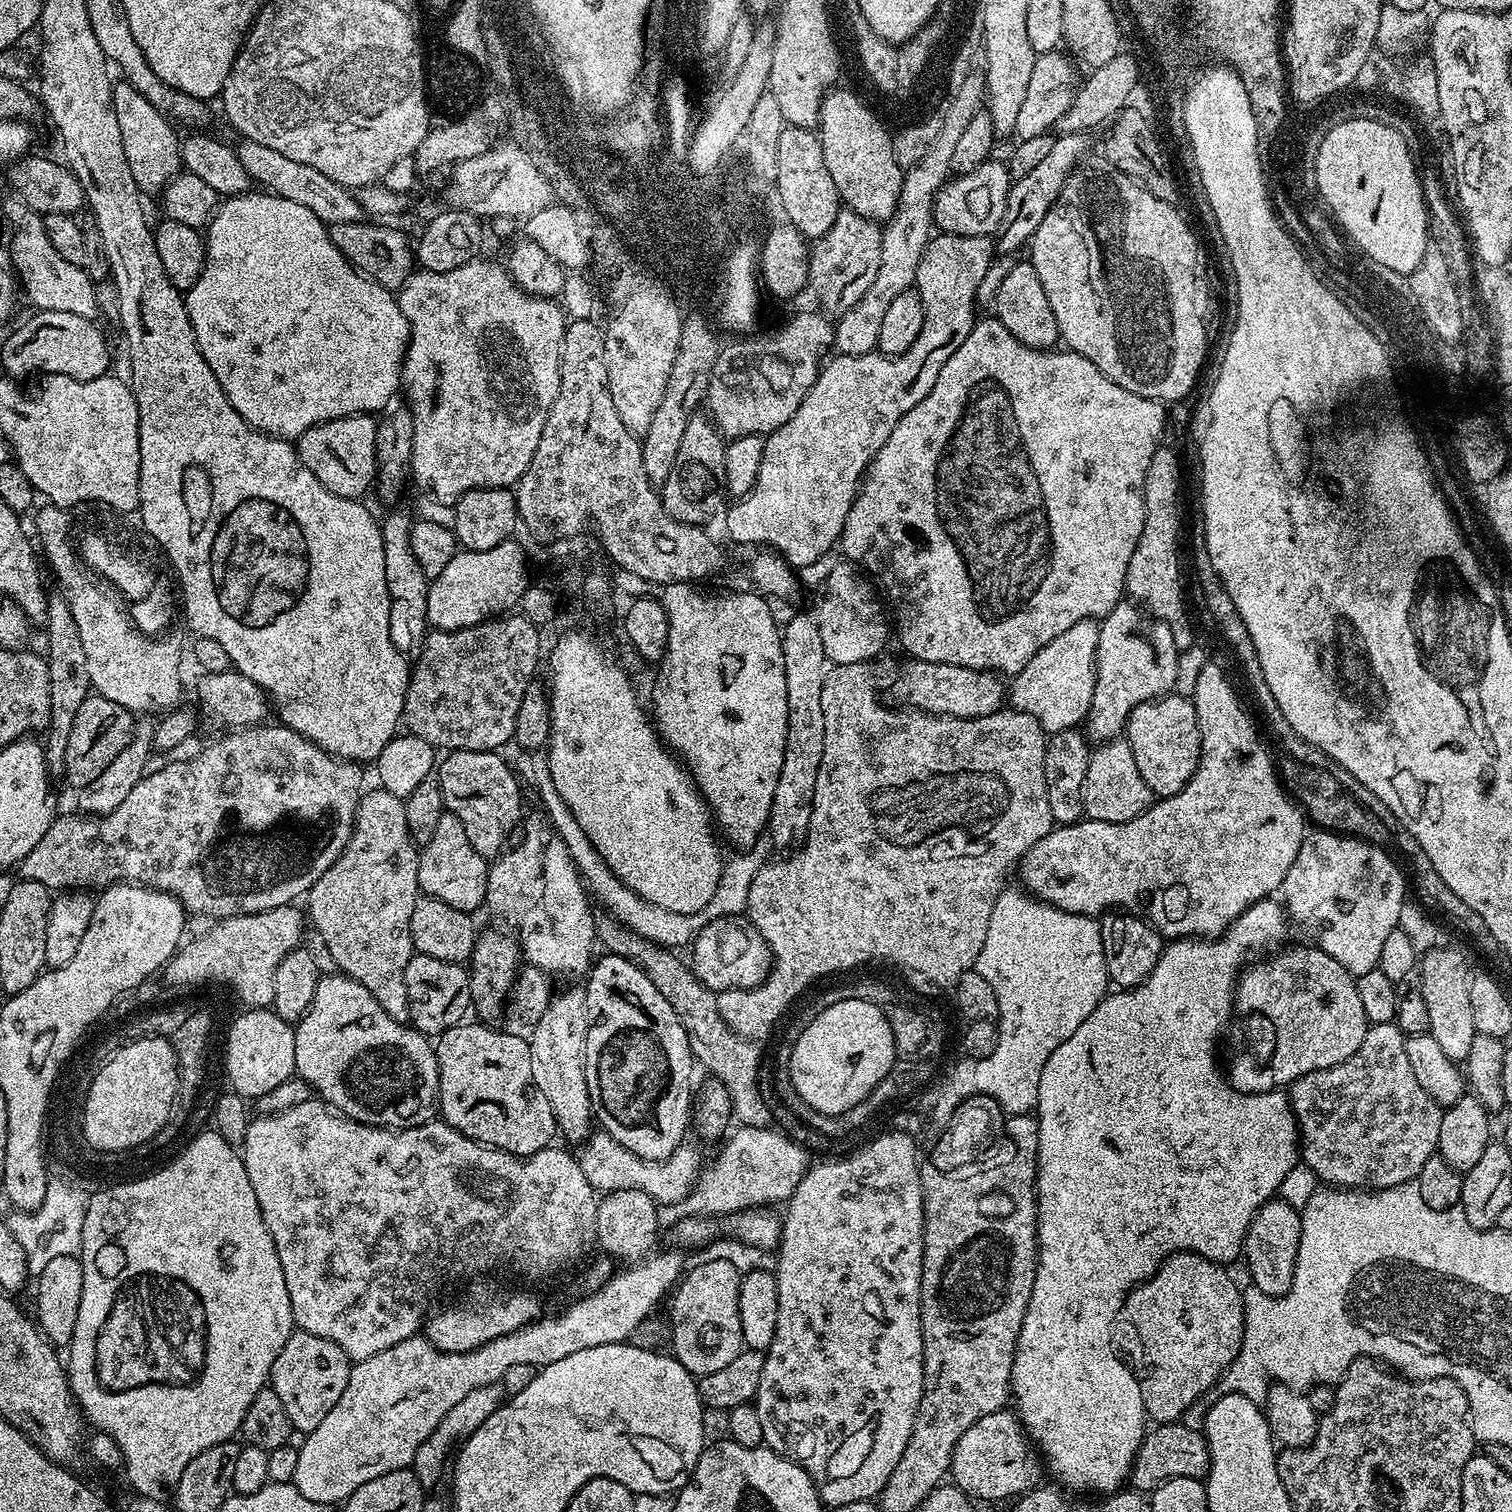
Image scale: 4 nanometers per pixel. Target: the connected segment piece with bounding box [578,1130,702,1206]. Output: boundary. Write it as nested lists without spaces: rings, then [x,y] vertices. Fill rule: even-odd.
[[[603,1130],[593,1131],[587,1140],[583,1141],[578,1159],[582,1166],[582,1174],[595,1188],[597,1193],[607,1194],[633,1188],[650,1194],[650,1198],[656,1200],[660,1206],[675,1206],[678,1201],[684,1199],[692,1191],[693,1184],[700,1178],[702,1163],[700,1164],[700,1152],[696,1148],[682,1146],[670,1154],[665,1160],[643,1160],[634,1155],[622,1142],[618,1142],[610,1133]]]

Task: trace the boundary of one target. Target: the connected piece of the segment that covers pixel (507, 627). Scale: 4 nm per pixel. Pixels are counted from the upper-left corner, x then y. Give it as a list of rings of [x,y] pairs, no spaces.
[[[519,614],[493,618],[462,630],[429,631],[423,637],[420,657],[414,660],[409,675],[402,717],[405,729],[424,739],[436,740],[438,736],[444,736],[448,738],[447,747],[452,750],[464,748],[487,752],[503,749],[502,746],[514,737],[518,708],[534,676],[532,671],[540,652],[540,632],[537,625]]]

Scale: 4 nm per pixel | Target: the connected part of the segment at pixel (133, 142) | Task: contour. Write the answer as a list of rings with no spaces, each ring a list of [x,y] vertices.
[[[116,82],[112,86],[114,102],[114,118],[118,118],[118,131],[122,133],[122,146],[126,150],[126,162],[130,162],[130,174],[134,174],[134,182],[141,193],[159,193],[168,181],[173,180],[180,171],[180,142],[172,129],[173,121],[150,101],[142,98],[134,86],[126,82]]]

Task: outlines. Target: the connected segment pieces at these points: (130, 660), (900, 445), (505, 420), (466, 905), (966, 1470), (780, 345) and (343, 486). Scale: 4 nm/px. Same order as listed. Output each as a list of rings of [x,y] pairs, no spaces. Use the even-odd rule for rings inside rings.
[[[44,506],[36,516],[36,532],[40,535],[39,547],[43,559],[46,564],[48,559],[60,583],[59,595],[69,604],[75,625],[78,626],[79,637],[86,650],[91,691],[128,708],[133,714],[140,714],[140,711],[148,714],[151,708],[171,710],[177,707],[181,703],[180,655],[186,652],[186,640],[176,640],[176,636],[172,636],[172,640],[160,640],[160,644],[152,644],[152,640],[144,640],[144,636],[136,636],[136,632],[128,628],[128,620],[120,616],[120,608],[116,608],[116,604],[108,604],[108,600],[104,600],[104,596],[92,588],[92,580],[88,580],[88,576],[84,576],[84,568],[76,564],[76,556],[68,556],[65,535],[67,520],[65,509]]]
[[[995,318],[977,319],[970,334],[966,334],[966,342],[962,342],[962,346],[958,346],[958,350],[954,350],[954,354],[950,354],[950,358],[946,358],[942,370],[938,370],[938,382],[934,382],[934,390],[930,390],[930,394],[926,394],[926,398],[922,398],[922,402],[918,402],[918,406],[914,406],[914,410],[910,410],[910,414],[902,417],[898,426],[894,426],[894,430],[890,430],[890,438],[886,438],[882,450],[876,452],[875,458],[872,459],[862,477],[862,483],[856,493],[856,500],[850,506],[850,514],[846,518],[844,532],[841,534],[838,544],[841,549],[844,547],[844,552],[842,550],[843,559],[859,566],[878,585],[887,607],[889,609],[892,607],[890,620],[894,625],[894,636],[900,639],[901,646],[909,652],[907,655],[913,660],[966,666],[974,670],[994,672],[1011,678],[1017,676],[1022,670],[1022,666],[1026,666],[1026,662],[1030,662],[1030,658],[1034,658],[1034,654],[1038,654],[1038,650],[1042,650],[1042,646],[1046,646],[1046,642],[1054,642],[1054,638],[1058,638],[1058,634],[1064,633],[1065,630],[1070,630],[1070,626],[1074,626],[1074,622],[1096,620],[1107,616],[1110,610],[1114,610],[1116,604],[1121,603],[1122,597],[1125,595],[1126,566],[1130,566],[1130,558],[1134,558],[1134,546],[1138,546],[1138,538],[1142,538],[1146,466],[1150,466],[1150,458],[1156,453],[1157,448],[1161,447],[1160,435],[1164,432],[1164,424],[1166,425],[1166,408],[1161,401],[1142,398],[1142,394],[1130,394],[1130,390],[1118,386],[1118,382],[1110,382],[1110,378],[1106,378],[1106,374],[1102,374],[1102,370],[1098,370],[1098,366],[1094,366],[1094,362],[1090,362],[1085,356],[1080,356],[1071,350],[1060,351],[1031,348],[1018,342],[1018,338],[1014,338],[1014,334],[1010,334],[1010,330],[1006,330],[1006,326],[1002,326],[1000,320]]]
[[[477,258],[458,266],[458,270],[445,272],[413,271],[403,288],[399,289],[398,299],[402,314],[406,314],[408,323],[412,325],[412,336],[408,339],[408,353],[404,356],[402,373],[402,392],[408,395],[406,407],[412,414],[412,466],[411,479],[421,489],[423,495],[434,498],[443,504],[455,505],[462,494],[475,488],[508,488],[526,474],[526,466],[534,458],[534,450],[538,450],[538,442],[542,438],[542,426],[546,426],[546,418],[550,414],[550,406],[554,406],[554,398],[558,398],[560,389],[560,351],[566,327],[566,313],[555,299],[547,296],[531,296],[524,292],[512,280],[507,267],[503,263],[495,264],[492,260]]]
[[[445,811],[442,818],[438,818],[438,827],[434,830],[434,838],[426,842],[426,846],[420,852],[418,862],[418,882],[423,895],[438,898],[438,902],[446,902],[446,906],[454,906],[454,910],[462,910],[469,914],[476,914],[476,911],[485,907],[488,898],[488,869],[489,861],[474,846],[470,846],[470,838],[466,838],[466,830],[462,822],[453,812]]]
[[[1001,1410],[986,1414],[962,1434],[951,1455],[949,1477],[973,1501],[988,1502],[1008,1496],[1014,1498],[1037,1487],[1041,1483],[1042,1470],[1041,1457],[1034,1451],[1019,1417],[1013,1411]]]
[[[815,310],[816,312],[800,312],[797,316],[789,318],[785,324],[780,324],[777,328],[772,328],[769,332],[764,332],[761,336],[745,335],[745,340],[736,340],[733,344],[724,344],[720,349],[720,353],[716,356],[716,361],[712,367],[712,376],[708,379],[708,391],[706,393],[706,408],[710,413],[710,419],[725,437],[733,438],[742,435],[758,435],[764,436],[767,433],[778,430],[782,426],[786,426],[786,422],[790,422],[790,418],[794,418],[794,410],[798,410],[798,406],[802,406],[802,402],[806,398],[806,394],[814,386],[817,376],[820,374],[822,367],[822,359],[820,355],[823,354],[827,348],[831,349],[834,344],[834,324],[831,319],[823,311]]]
[[[372,414],[327,420],[302,433],[294,447],[306,470],[310,470],[310,474],[314,474],[326,490],[354,500],[363,497],[363,492],[371,489],[376,482],[377,423],[377,417]]]

